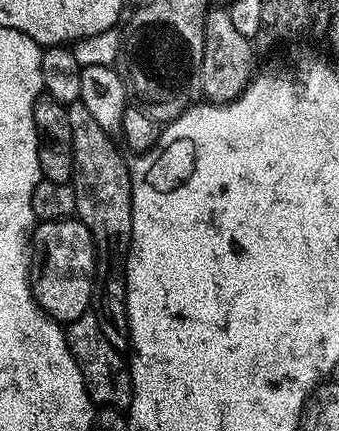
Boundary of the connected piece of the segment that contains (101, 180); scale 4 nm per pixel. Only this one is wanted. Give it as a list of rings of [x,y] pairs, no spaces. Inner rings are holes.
[[[76,101],[68,104],[68,109],[67,121],[71,121],[71,137],[73,138],[73,152],[75,153],[71,186],[75,193],[76,218],[80,219],[83,225],[87,225],[87,229],[93,238],[93,250],[97,252],[97,278],[91,307],[99,321],[99,329],[103,333],[103,337],[107,337],[107,341],[111,341],[114,349],[125,353],[130,350],[129,318],[125,304],[123,276],[125,273],[125,257],[129,253],[129,242],[133,236],[133,176],[131,167],[128,162],[125,164],[125,159],[121,156],[122,148],[115,142],[114,136],[103,131],[102,126],[95,121],[94,117],[91,117],[91,112],[86,105]]]

